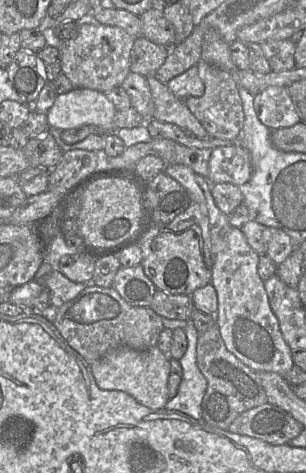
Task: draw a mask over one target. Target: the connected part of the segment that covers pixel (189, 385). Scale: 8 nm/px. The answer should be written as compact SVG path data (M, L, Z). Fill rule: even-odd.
M190 321L184 329L187 336L187 350L179 359L183 375L177 394L168 400L167 410L181 411L195 420L202 419L202 400L207 388L207 380L197 365L196 348L199 332Z

